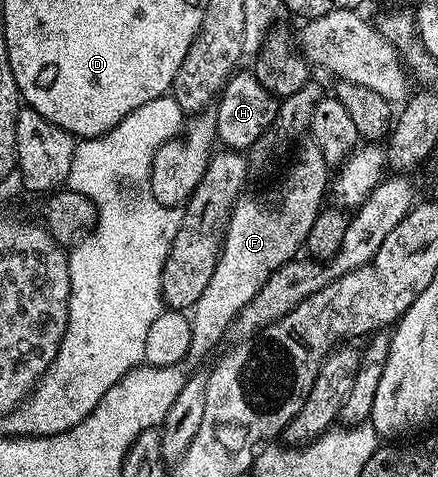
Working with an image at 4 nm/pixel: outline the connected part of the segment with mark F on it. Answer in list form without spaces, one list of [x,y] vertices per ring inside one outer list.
[[[309,136],[297,143],[293,158],[294,163],[279,186],[263,194],[254,194],[251,198],[239,198],[230,213],[230,221],[220,242],[216,272],[212,272],[212,280],[208,280],[204,296],[196,300],[188,314],[191,343],[185,363],[194,366],[192,368],[199,367],[196,365],[202,357],[227,335],[234,317],[242,311],[244,304],[248,304],[248,300],[252,300],[252,296],[256,296],[256,292],[260,292],[260,288],[264,288],[268,276],[305,247],[308,228],[312,228],[319,210],[323,209],[322,196],[325,192],[327,195],[332,170],[327,166],[320,148],[316,148],[316,140]]]

